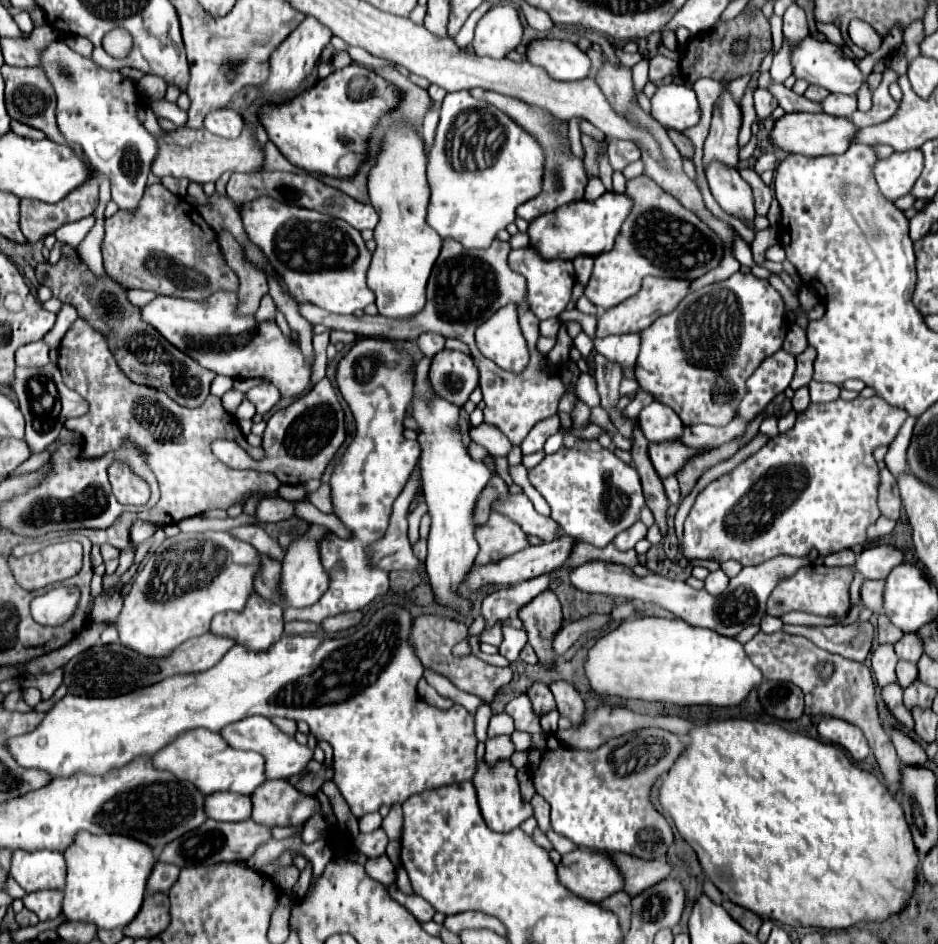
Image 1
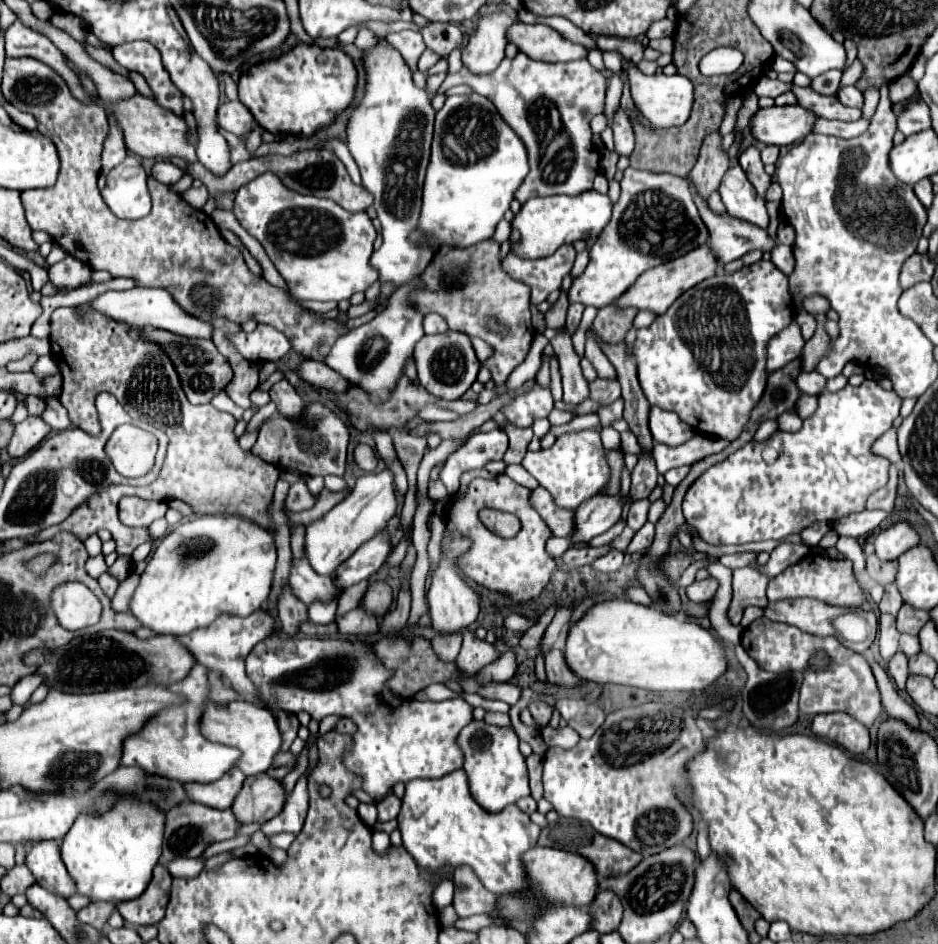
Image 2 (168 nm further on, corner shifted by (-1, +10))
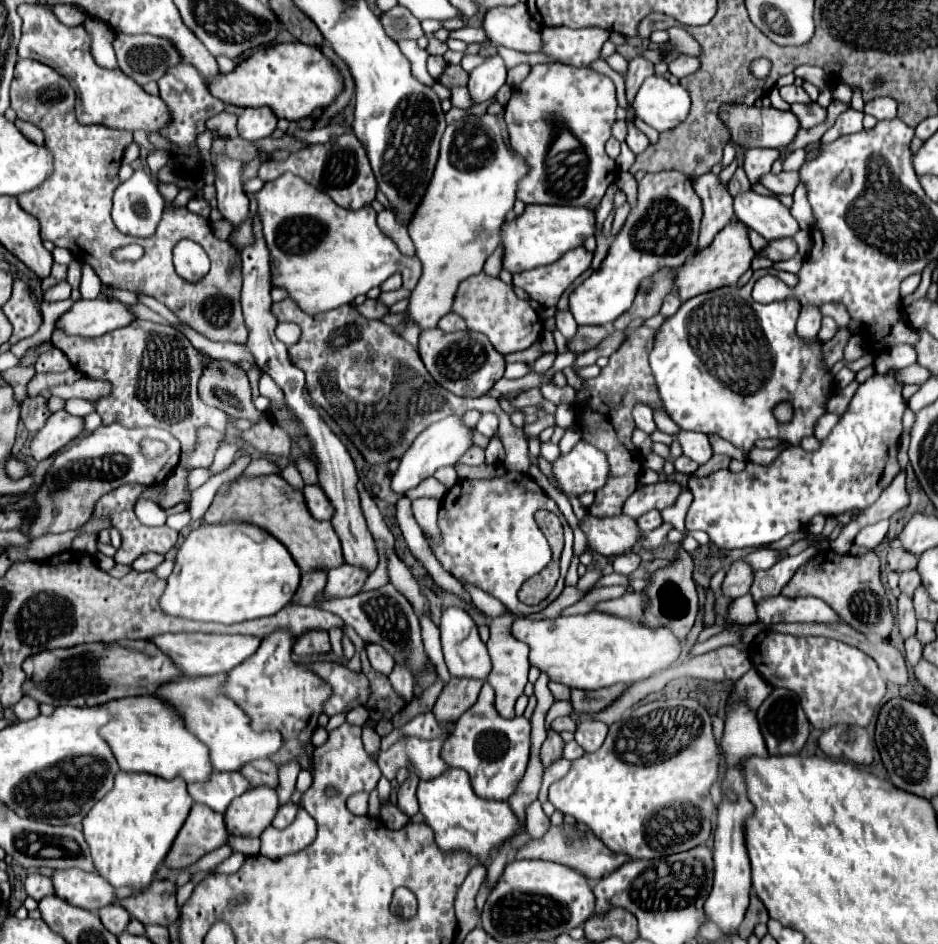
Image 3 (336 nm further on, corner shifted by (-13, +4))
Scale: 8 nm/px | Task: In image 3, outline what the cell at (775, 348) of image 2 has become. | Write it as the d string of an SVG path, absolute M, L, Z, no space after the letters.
M805 305L799 313L799 319L797 319L797 333L799 337L803 339L815 339L817 333L819 333L819 327L821 327L821 313L819 313L819 307L815 305Z

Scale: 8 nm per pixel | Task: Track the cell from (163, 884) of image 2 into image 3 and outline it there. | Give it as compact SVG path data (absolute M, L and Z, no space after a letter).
M153 881L149 889L125 897L119 903L131 913L131 917L139 919L143 925L171 925L177 921L179 911L175 903L175 883L173 881Z

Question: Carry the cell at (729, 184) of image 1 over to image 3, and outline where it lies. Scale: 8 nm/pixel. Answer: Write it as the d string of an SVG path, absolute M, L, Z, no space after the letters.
M751 189L735 197L735 215L749 229L757 231L767 241L775 241L775 239L783 239L783 237L793 237L799 231L799 223L795 221L795 217L789 213L789 209L779 199L767 197L767 195L759 195L759 193L751 191Z

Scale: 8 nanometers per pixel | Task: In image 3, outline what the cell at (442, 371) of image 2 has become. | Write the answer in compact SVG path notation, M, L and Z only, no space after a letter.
M425 329L419 335L419 355L427 363L431 377L459 397L481 397L485 395L505 371L505 357L495 351L491 341L477 331L453 331L445 333L441 329Z

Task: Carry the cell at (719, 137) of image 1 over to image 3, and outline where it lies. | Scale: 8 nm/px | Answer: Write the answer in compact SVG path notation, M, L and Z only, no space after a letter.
M701 175L693 181L695 191L703 201L703 219L699 229L699 245L697 253L711 245L713 237L735 217L733 213L733 197L729 195L727 187L723 187L717 175Z

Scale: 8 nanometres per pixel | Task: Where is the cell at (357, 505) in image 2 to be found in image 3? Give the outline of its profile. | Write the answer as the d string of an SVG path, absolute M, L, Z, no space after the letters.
M451 415L451 417L447 417L447 419L441 419L439 423L429 425L429 427L413 441L413 445L409 447L409 451L401 457L401 465L399 465L399 469L397 469L397 471L393 473L393 477L391 477L391 489L393 489L395 493L405 495L405 491L417 487L423 479L431 477L439 467L455 465L455 463L463 457L463 453L465 453L467 449L471 449L471 447L473 447L473 429L467 427L461 417Z

